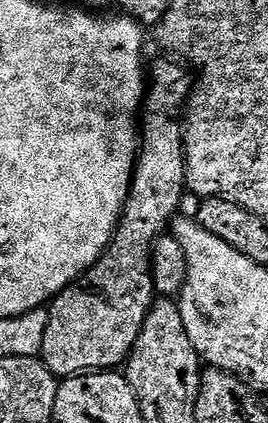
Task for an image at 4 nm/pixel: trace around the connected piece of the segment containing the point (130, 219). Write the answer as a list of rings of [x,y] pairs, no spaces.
[[[173,58],[152,61],[148,69],[148,84],[143,101],[143,115],[139,120],[139,140],[142,146],[137,157],[137,169],[129,187],[129,197],[113,241],[97,263],[78,279],[75,286],[62,290],[48,305],[47,334],[43,334],[40,359],[49,372],[58,378],[80,376],[90,372],[117,370],[128,361],[135,342],[143,330],[143,322],[155,303],[153,286],[153,246],[159,237],[166,235],[172,221],[178,219],[181,200],[187,195],[185,187],[185,130],[183,117],[193,95],[195,80],[189,77],[190,69]]]

